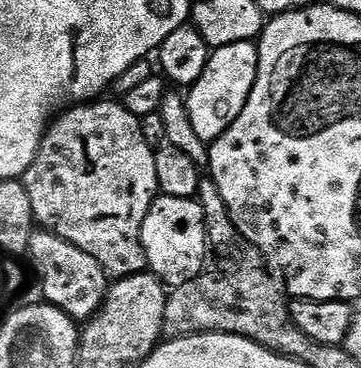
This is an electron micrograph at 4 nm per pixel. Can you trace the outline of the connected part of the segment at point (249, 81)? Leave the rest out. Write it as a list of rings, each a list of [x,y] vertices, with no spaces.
[[[234,41],[234,45],[222,45],[209,54],[202,77],[198,77],[186,95],[194,133],[198,133],[204,143],[211,145],[218,137],[222,137],[222,133],[226,133],[226,129],[230,129],[230,125],[234,125],[242,113],[258,77],[259,60],[260,48],[255,42]]]

